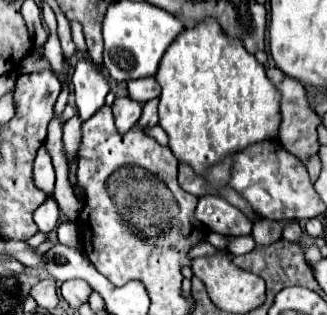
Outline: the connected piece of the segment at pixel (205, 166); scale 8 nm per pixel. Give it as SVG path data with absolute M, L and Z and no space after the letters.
M204 20L196 28L184 30L166 50L156 80L162 86L160 126L168 134L168 148L180 162L186 162L198 176L202 176L214 192L214 194L200 196L196 206L196 218L202 224L206 224L212 232L220 232L226 236L246 236L252 230L252 222L238 208L228 204L218 194L218 190L226 188L230 182L230 172L234 164L232 154L236 154L238 148L246 148L250 144L264 142L264 140L274 140L278 136L280 92L266 78L264 66L258 64L256 58L246 52L240 40L228 38L222 32L222 28L216 24L216 20Z

